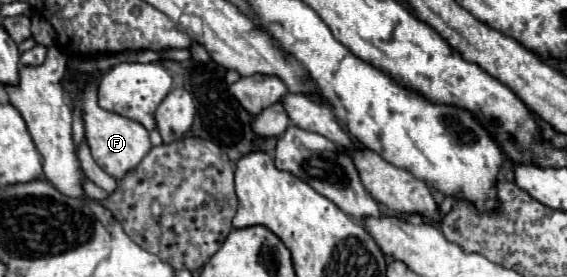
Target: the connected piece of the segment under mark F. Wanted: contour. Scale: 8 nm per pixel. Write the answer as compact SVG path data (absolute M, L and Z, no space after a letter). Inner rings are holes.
M69 83L67 91L73 97L73 105L77 105L85 111L85 137L87 137L87 143L91 147L93 159L99 163L99 167L105 173L109 173L113 179L121 181L131 169L135 169L141 163L141 159L153 147L151 139L149 139L149 131L133 119L127 119L127 117L121 117L117 113L101 109L97 105L97 85L95 83L89 83L83 91L79 91L75 83Z

